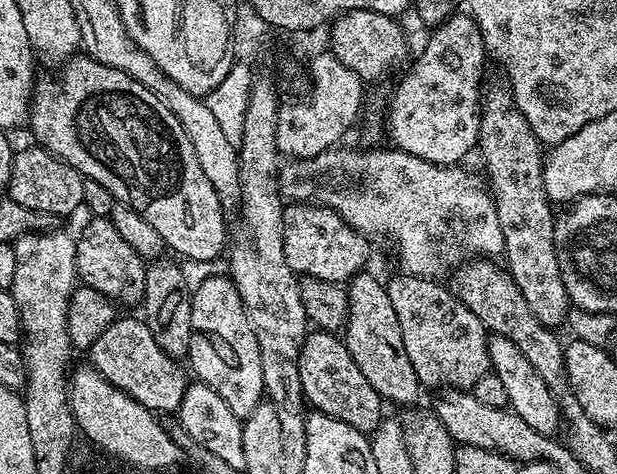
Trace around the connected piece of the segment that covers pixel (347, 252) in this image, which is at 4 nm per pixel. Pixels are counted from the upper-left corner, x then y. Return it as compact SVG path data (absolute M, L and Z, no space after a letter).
M296 202L284 207L282 248L286 252L286 264L290 264L297 276L347 284L367 267L364 265L368 262L368 242L365 235L346 224L329 206Z

